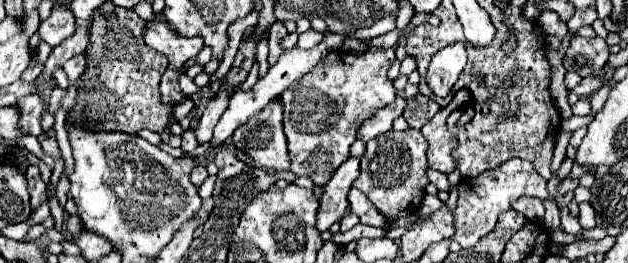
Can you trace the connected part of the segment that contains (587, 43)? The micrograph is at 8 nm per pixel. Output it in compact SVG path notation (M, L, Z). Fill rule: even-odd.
M578 36L576 40L570 42L570 46L568 46L566 56L564 56L562 62L564 62L564 68L566 70L574 70L580 76L590 76L592 72L604 68L606 60L608 60L608 54L610 52L608 52L608 44L606 44L604 38L600 38L600 36L582 38L582 36ZM578 56L586 58L586 66L584 68L580 68L576 64L576 58Z

